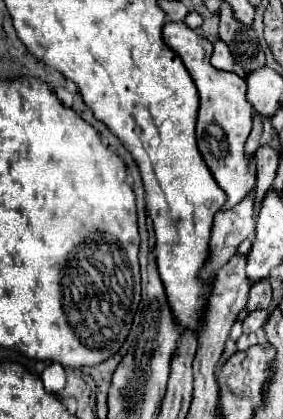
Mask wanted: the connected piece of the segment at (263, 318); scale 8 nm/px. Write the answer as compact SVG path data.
M255 310L255 312L251 312L251 314L245 316L245 320L243 320L243 332L245 334L257 332L265 322L267 322L267 310Z

